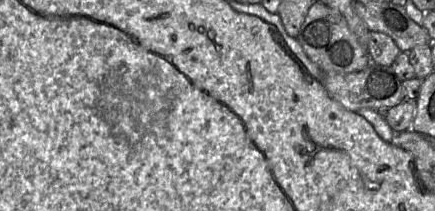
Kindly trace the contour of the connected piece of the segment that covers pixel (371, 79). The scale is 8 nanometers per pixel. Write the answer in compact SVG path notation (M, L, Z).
M370 63L365 69L351 73L323 73L323 79L319 80L327 93L335 101L339 102L343 107L350 111L358 112L360 109L372 109L379 112L385 112L387 109L398 105L406 100L403 90L403 82L396 76L391 65L383 66Z

